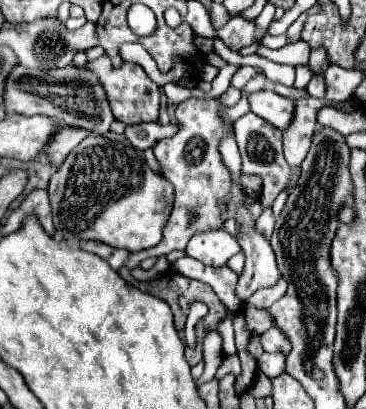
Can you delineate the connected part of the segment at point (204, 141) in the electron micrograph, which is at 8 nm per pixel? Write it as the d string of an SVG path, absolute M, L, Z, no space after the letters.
M190 97L188 100L180 102L175 110L178 132L172 138L164 138L164 140L156 142L154 156L160 162L166 178L172 182L172 186L176 190L176 198L174 198L174 208L172 208L172 212L168 216L168 222L164 226L162 242L158 246L150 248L150 250L144 250L142 252L144 258L148 258L148 256L162 256L162 254L168 254L172 250L184 250L192 234L202 232L202 230L222 228L222 222L228 218L224 202L226 202L226 198L230 194L230 188L232 188L232 174L228 174L228 168L224 166L224 162L220 158L220 150L218 150L220 140L228 136L228 126L220 118L220 108L224 108L224 106L222 106L222 102L218 98Z

